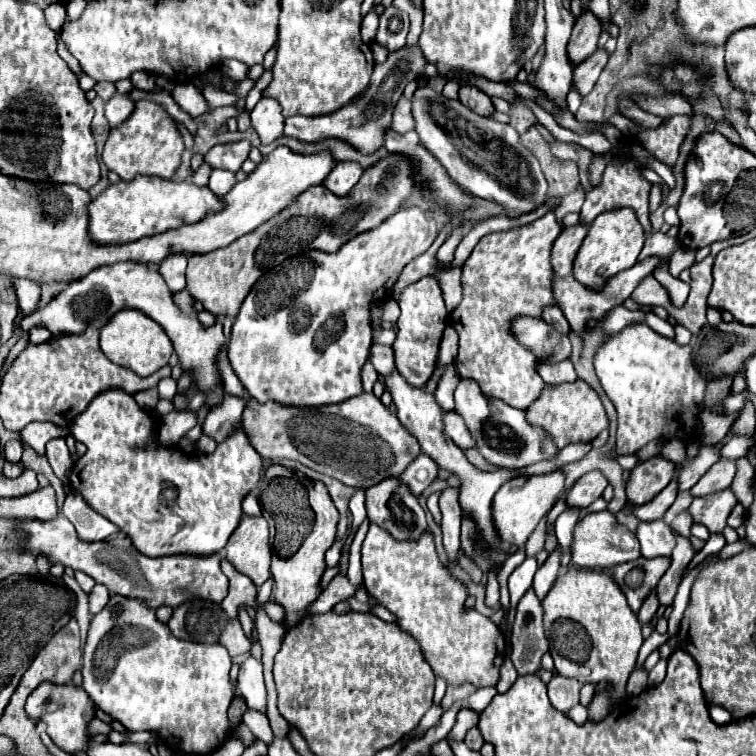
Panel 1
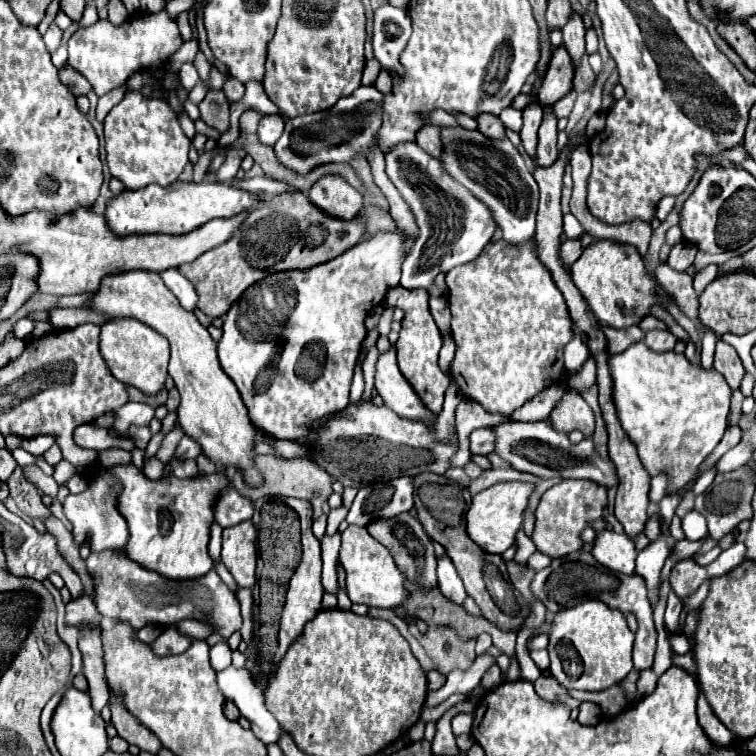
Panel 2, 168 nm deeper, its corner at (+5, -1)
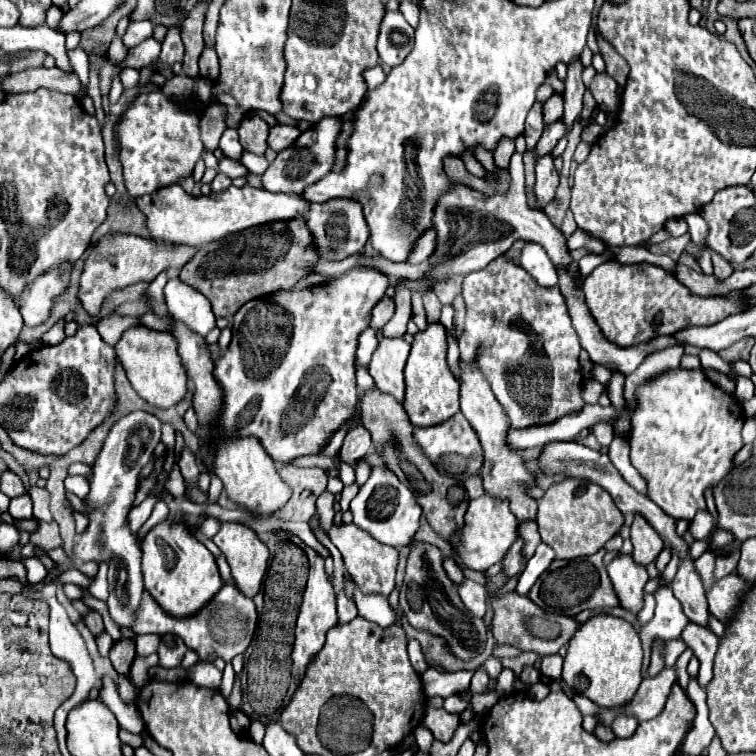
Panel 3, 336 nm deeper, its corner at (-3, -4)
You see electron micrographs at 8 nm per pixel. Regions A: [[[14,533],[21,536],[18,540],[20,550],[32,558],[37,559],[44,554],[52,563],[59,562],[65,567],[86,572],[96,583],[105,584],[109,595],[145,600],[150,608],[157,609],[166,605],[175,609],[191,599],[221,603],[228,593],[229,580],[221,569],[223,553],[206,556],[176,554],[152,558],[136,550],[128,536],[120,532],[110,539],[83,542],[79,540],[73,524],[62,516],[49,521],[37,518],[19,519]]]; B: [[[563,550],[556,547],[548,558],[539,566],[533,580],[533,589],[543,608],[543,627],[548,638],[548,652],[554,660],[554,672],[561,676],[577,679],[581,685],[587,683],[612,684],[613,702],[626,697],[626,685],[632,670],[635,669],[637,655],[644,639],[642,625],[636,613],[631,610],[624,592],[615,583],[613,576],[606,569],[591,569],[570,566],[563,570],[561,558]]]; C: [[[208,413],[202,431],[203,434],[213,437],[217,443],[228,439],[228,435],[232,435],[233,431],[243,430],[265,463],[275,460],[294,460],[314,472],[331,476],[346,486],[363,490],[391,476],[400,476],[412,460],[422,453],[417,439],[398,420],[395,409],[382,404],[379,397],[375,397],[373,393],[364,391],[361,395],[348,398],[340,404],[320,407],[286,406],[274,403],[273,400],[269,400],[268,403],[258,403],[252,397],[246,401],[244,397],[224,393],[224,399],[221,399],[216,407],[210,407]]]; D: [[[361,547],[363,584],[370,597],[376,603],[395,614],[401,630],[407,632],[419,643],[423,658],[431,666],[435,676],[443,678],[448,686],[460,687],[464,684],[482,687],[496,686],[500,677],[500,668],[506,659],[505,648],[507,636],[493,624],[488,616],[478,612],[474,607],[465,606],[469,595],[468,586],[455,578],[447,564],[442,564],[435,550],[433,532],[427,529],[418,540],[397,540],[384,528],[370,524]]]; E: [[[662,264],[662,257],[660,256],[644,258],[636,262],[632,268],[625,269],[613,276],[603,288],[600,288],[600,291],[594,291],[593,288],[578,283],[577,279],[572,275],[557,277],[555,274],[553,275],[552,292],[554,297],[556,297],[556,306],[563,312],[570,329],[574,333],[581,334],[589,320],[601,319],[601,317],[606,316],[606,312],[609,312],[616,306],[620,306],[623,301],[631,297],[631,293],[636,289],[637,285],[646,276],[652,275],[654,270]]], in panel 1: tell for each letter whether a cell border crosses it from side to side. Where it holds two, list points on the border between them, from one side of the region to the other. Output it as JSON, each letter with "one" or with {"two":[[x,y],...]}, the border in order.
{"A":"one","B":{"two":[[561,571],[550,586],[540,599]]},"C":{"two":[[247,401],[241,414],[243,429]]},"D":"one","E":"one"}

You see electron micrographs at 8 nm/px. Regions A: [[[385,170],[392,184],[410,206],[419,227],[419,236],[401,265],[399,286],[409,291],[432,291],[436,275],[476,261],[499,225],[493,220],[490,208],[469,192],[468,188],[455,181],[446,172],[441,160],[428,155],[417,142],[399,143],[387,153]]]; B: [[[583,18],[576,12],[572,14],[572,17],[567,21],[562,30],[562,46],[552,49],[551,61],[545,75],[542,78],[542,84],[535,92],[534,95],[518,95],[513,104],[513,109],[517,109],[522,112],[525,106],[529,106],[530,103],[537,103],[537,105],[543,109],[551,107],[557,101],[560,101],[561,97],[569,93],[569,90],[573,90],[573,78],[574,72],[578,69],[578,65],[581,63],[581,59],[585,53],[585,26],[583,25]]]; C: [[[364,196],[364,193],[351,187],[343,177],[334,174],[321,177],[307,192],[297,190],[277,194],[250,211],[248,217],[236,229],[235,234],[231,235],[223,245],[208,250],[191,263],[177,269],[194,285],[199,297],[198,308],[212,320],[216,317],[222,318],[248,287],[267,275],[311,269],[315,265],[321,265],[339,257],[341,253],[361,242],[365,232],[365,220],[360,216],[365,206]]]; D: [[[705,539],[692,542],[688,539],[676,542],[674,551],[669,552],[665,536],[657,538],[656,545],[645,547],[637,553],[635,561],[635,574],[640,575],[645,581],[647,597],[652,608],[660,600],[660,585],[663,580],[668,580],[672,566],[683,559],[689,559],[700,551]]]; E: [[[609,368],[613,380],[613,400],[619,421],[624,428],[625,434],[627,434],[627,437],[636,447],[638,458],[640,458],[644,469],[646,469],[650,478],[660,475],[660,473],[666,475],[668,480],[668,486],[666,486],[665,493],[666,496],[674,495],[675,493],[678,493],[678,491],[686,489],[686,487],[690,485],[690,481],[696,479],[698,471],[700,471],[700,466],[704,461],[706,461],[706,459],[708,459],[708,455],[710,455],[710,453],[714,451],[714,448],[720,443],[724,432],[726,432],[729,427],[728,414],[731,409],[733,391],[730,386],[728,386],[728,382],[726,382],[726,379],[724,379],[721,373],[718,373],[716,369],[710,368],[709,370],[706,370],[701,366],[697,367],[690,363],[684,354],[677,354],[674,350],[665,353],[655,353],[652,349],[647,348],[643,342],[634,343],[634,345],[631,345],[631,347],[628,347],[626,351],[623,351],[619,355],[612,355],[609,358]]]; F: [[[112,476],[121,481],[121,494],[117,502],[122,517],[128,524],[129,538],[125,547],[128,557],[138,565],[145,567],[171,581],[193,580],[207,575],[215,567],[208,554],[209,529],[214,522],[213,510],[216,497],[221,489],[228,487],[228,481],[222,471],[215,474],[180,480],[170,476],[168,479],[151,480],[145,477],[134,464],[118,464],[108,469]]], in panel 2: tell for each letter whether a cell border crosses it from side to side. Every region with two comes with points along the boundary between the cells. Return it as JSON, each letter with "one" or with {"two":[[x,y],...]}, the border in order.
{"A":"one","B":{"two":[[563,45],[570,57],[571,65],[575,69]]},"C":{"two":[[307,192],[307,198],[326,215],[346,220],[359,215]]},"D":{"two":[[669,552],[660,571],[660,578],[662,580]]},"E":"one","F":"one"}

